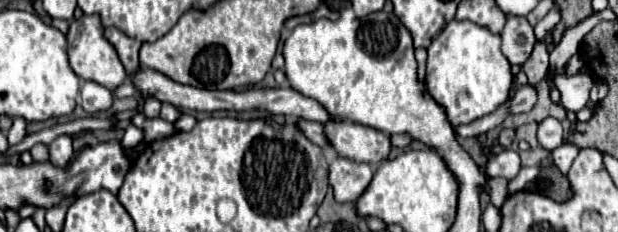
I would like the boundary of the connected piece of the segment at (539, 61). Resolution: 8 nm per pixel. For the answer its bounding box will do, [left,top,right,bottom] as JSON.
[521,42,549,86]

